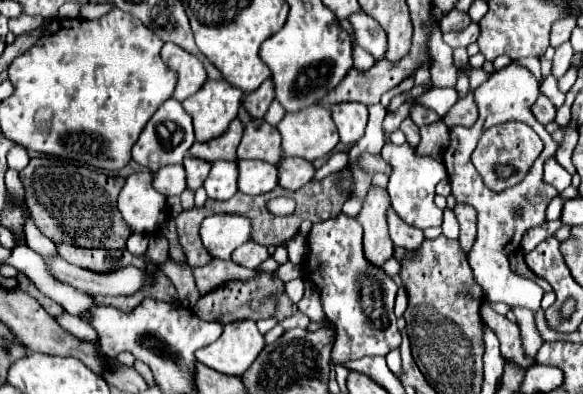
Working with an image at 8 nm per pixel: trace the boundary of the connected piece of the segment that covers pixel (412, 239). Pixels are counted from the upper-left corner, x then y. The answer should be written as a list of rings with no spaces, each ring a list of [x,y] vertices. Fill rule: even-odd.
[[[392,207],[388,209],[386,217],[388,217],[388,227],[390,227],[390,237],[392,237],[396,247],[418,249],[422,245],[424,233],[414,229],[414,227],[408,227],[408,223],[402,223],[402,219],[398,219],[398,215]]]

